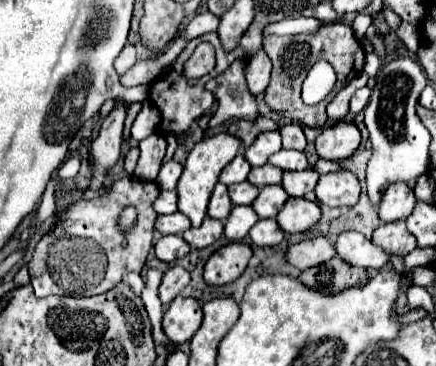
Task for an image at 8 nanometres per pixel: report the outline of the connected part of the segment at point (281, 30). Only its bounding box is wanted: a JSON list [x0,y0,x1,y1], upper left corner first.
[264,18,320,36]

